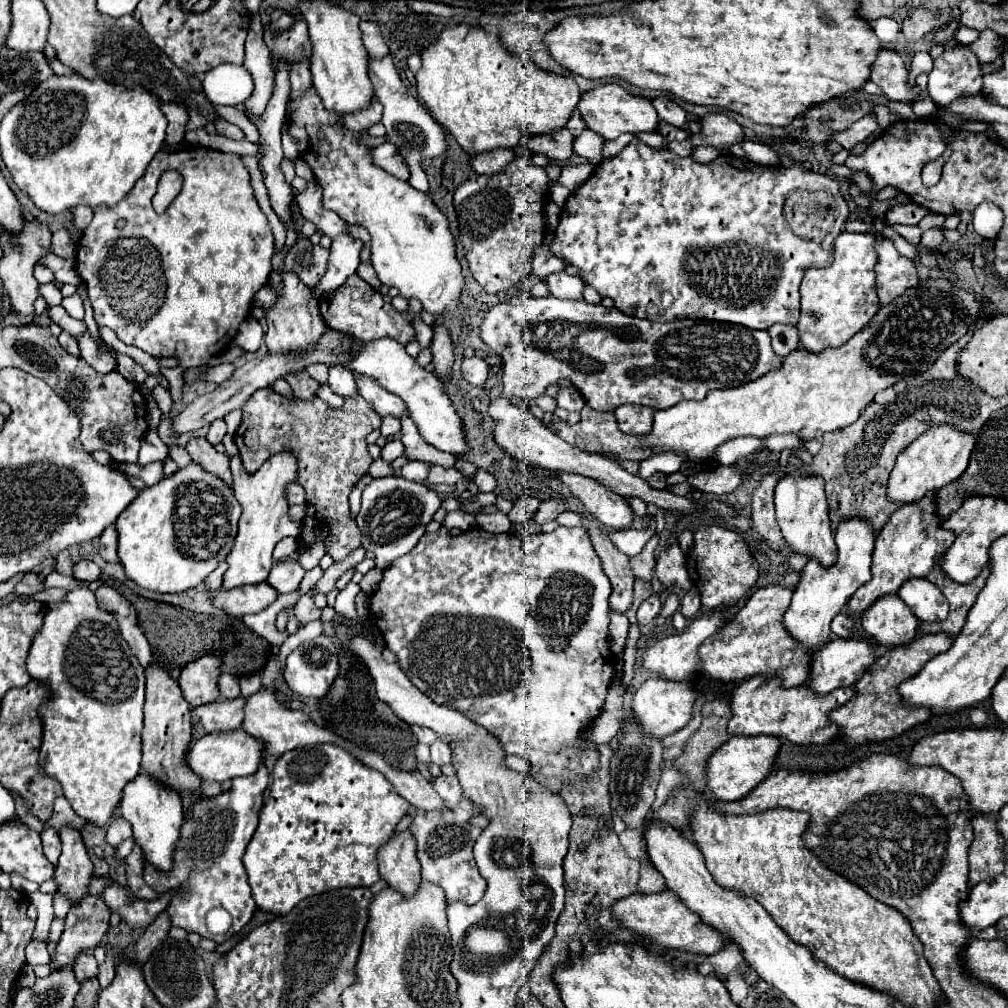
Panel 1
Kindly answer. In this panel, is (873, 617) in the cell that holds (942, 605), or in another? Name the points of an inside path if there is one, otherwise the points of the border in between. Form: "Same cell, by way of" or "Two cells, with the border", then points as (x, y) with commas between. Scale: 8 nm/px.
Two cells, with the border (897, 594), (910, 607), (910, 610), (912, 610), (914, 616), (916, 616), (916, 618), (920, 622)

